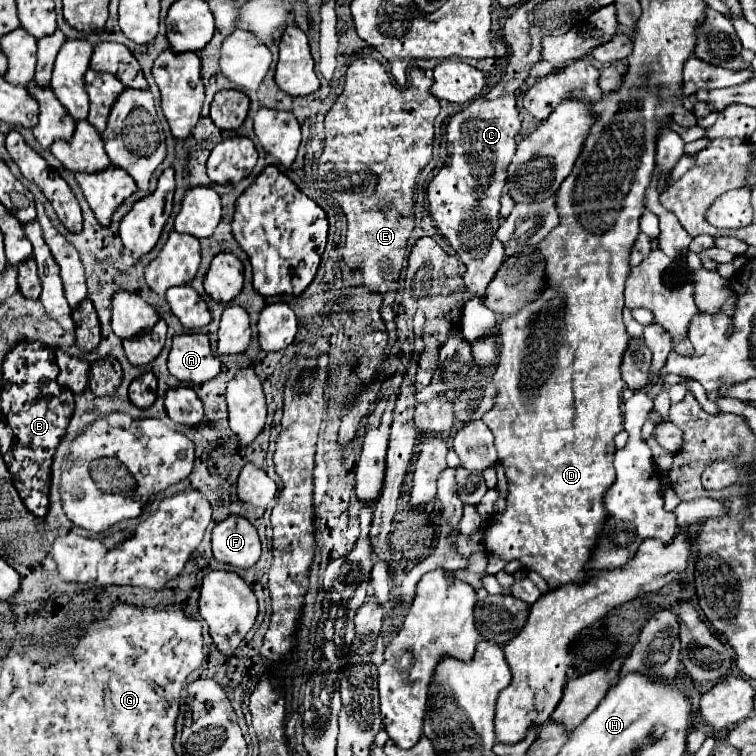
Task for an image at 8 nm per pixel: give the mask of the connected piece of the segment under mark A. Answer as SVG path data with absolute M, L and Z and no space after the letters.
M174 335L168 369L180 381L204 383L220 373L220 359L212 355L208 335Z

